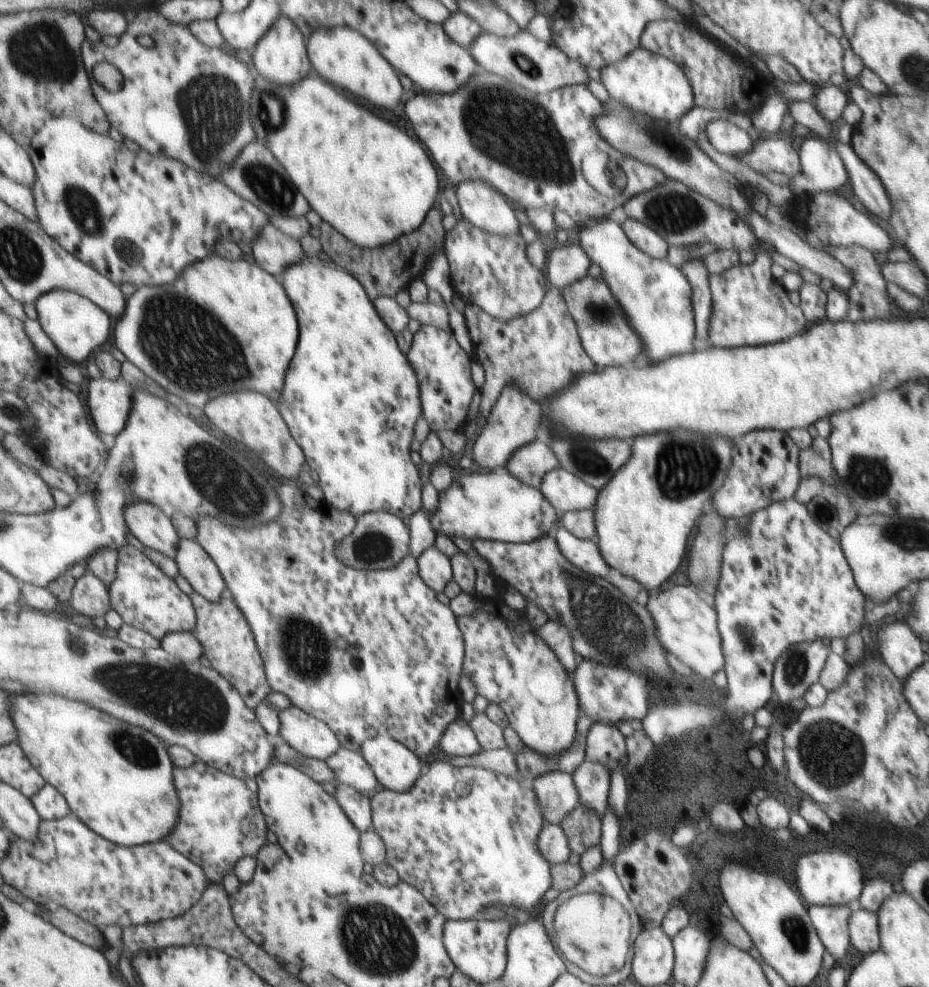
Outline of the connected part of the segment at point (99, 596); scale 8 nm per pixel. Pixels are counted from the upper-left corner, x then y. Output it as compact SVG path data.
M86 567L85 574L76 582L69 603L73 609L89 618L104 617L112 609L110 593L106 582Z

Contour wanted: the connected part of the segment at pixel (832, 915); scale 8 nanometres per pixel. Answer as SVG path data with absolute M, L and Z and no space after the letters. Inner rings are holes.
M809 906L809 919L812 921L813 929L816 930L829 956L837 962L847 954L849 948L847 916L847 906Z

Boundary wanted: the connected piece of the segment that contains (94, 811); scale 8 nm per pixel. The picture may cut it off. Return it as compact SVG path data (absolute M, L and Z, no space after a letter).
M33 694L10 696L10 709L14 716L14 723L20 732L20 738L17 740L24 748L29 760L39 769L41 776L45 777L47 783L52 784L55 788L60 789L68 800L69 806L73 813L75 813L89 828L92 828L97 834L105 837L107 840L124 847L139 847L149 843L165 842L165 840L175 831L179 823L180 811L182 810L182 802L180 801L180 794L176 787L176 764L168 751L168 745L163 739L156 734L149 732L145 727L141 728L121 719L115 718L106 712L95 708L93 705L87 704L83 701L70 699L53 694Z

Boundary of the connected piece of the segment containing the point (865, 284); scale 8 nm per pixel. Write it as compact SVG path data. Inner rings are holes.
M816 243L816 247L823 249L826 253L829 253L850 272L852 276L852 286L847 290L847 314L846 318L855 324L855 322L862 319L881 319L889 318L889 310L891 307L891 300L886 295L886 283L882 274L880 273L880 267L873 259L873 254L866 248L858 246L848 247L832 247L831 245L823 245Z

